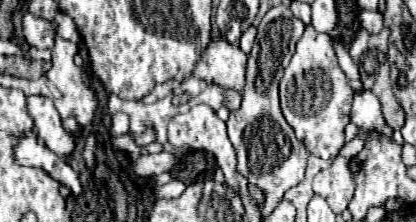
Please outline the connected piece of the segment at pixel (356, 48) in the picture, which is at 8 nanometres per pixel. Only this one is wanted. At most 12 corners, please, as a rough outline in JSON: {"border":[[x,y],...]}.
{"border":[[365,30],[357,34],[349,48],[353,60],[359,63],[368,51],[369,34]]}

